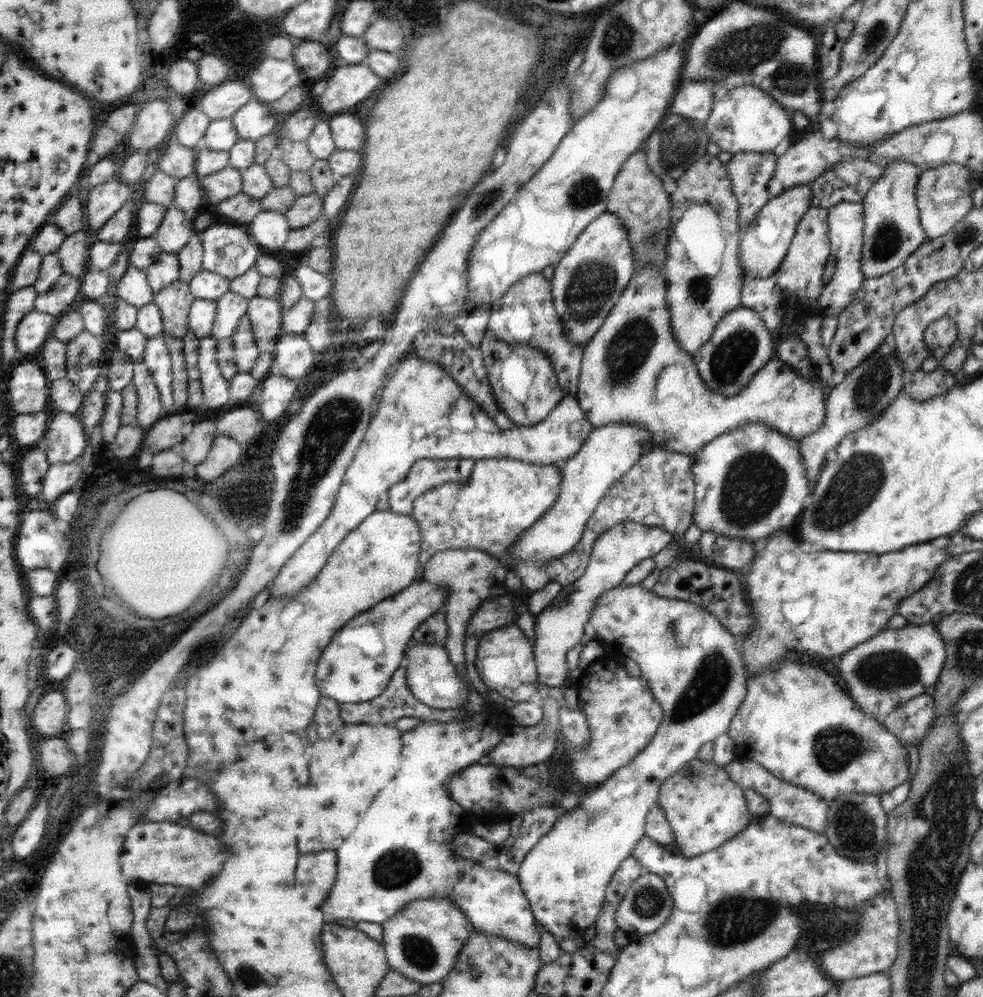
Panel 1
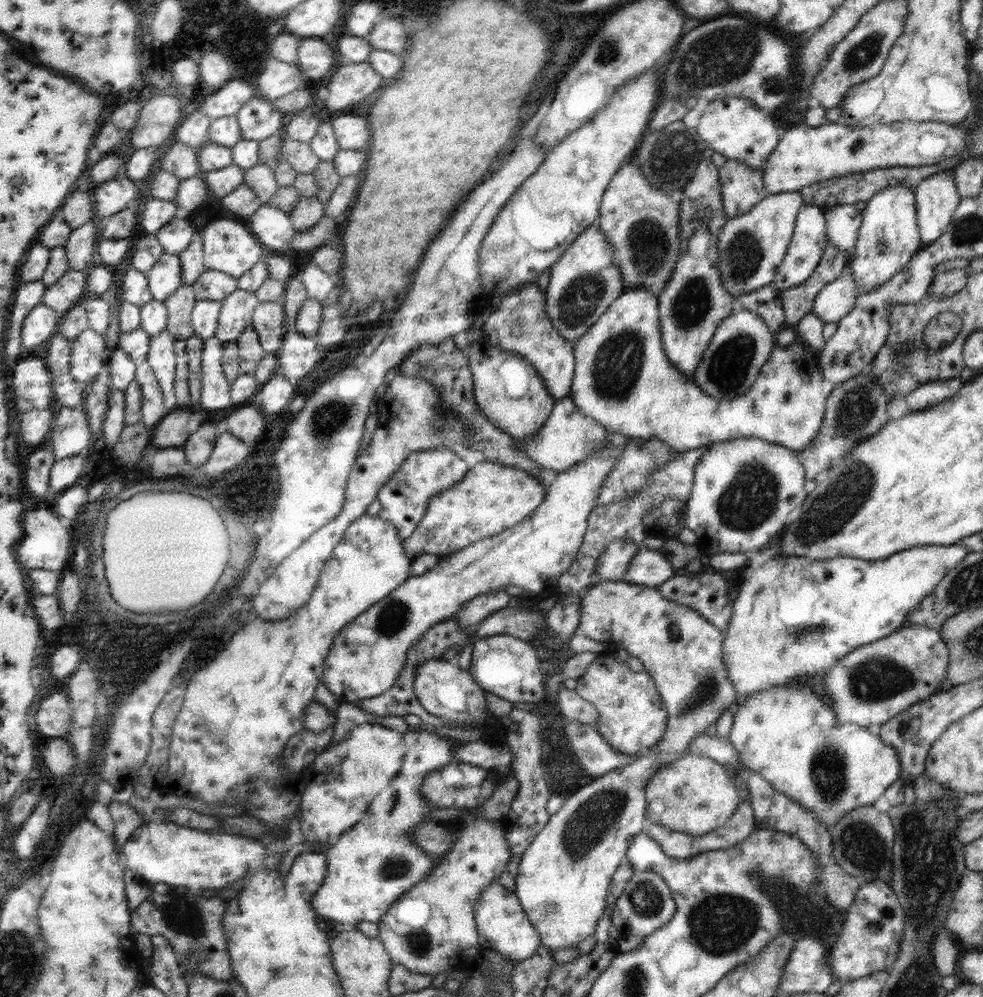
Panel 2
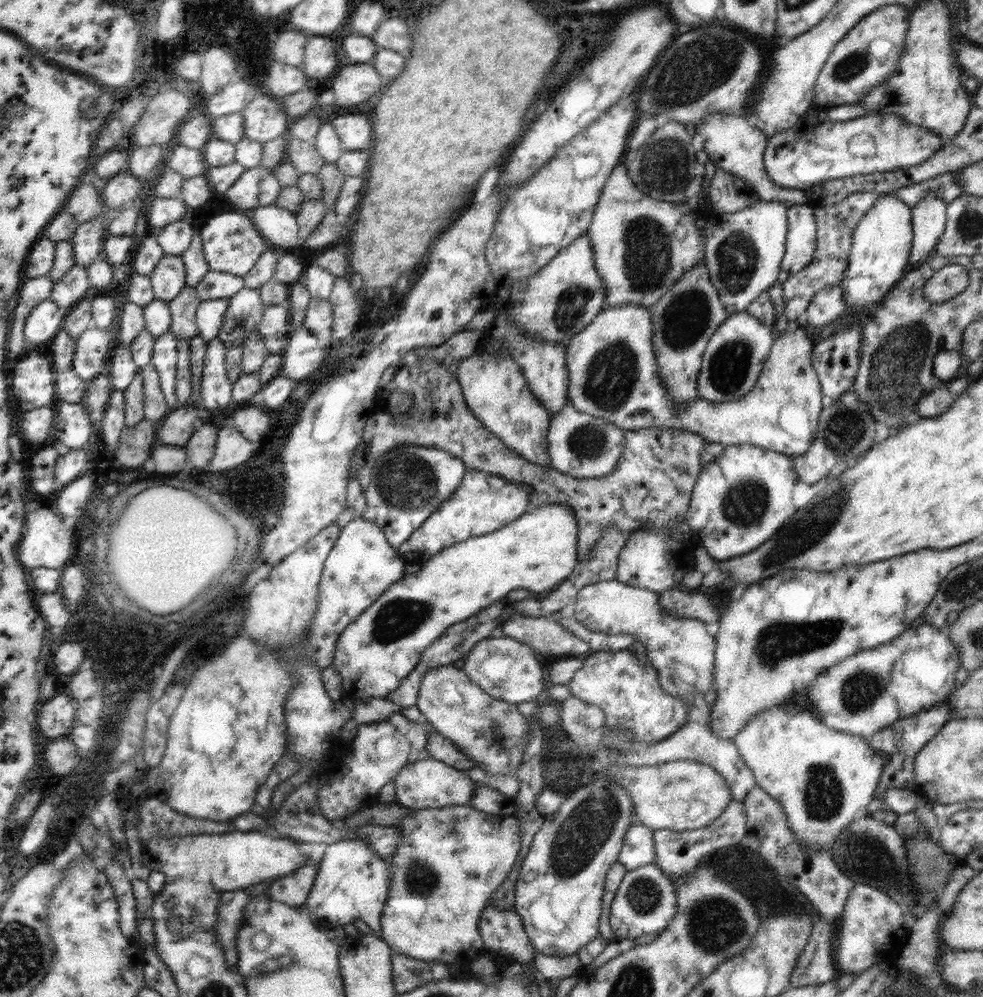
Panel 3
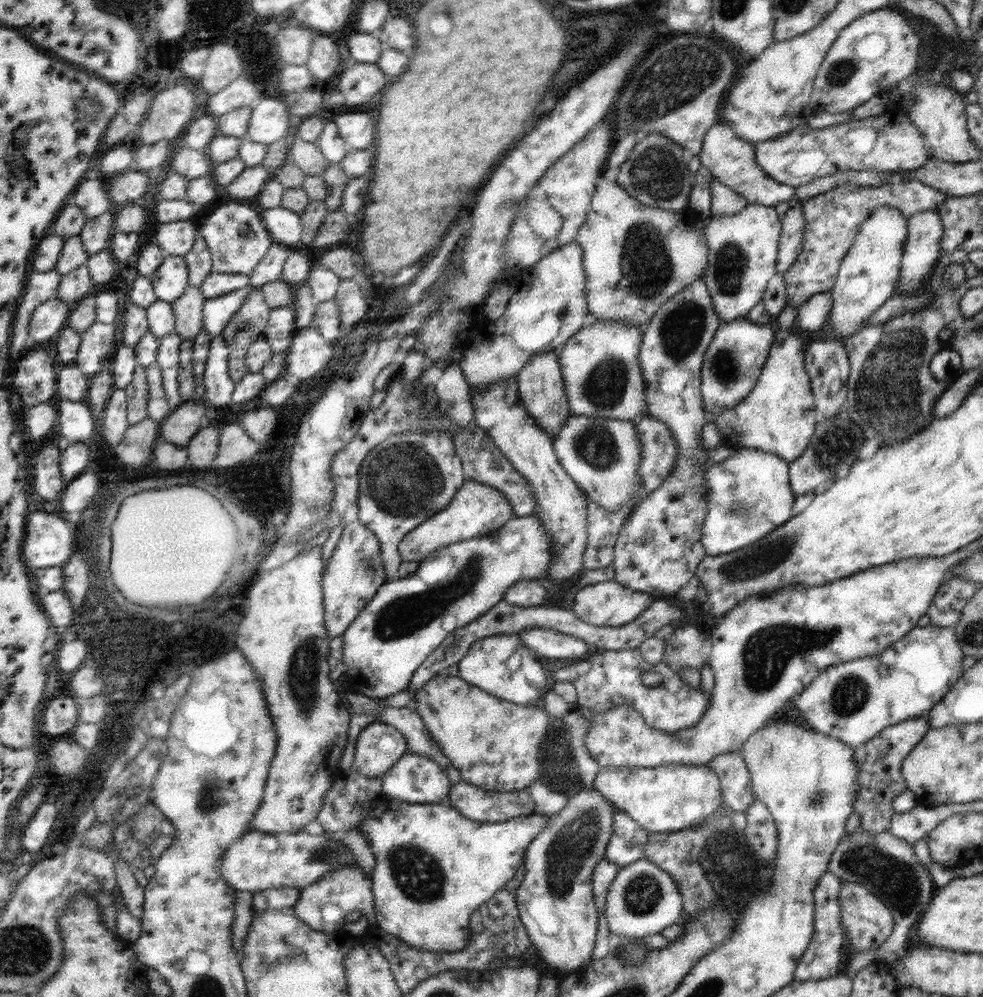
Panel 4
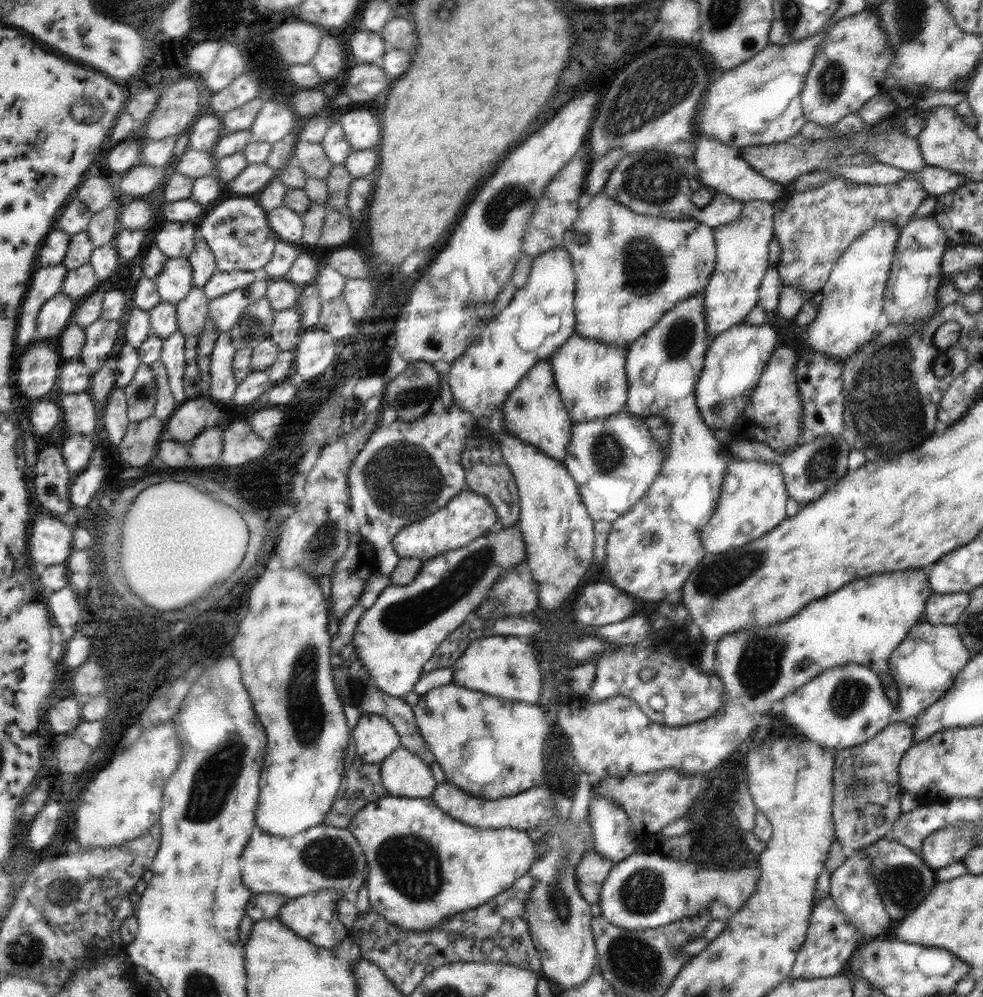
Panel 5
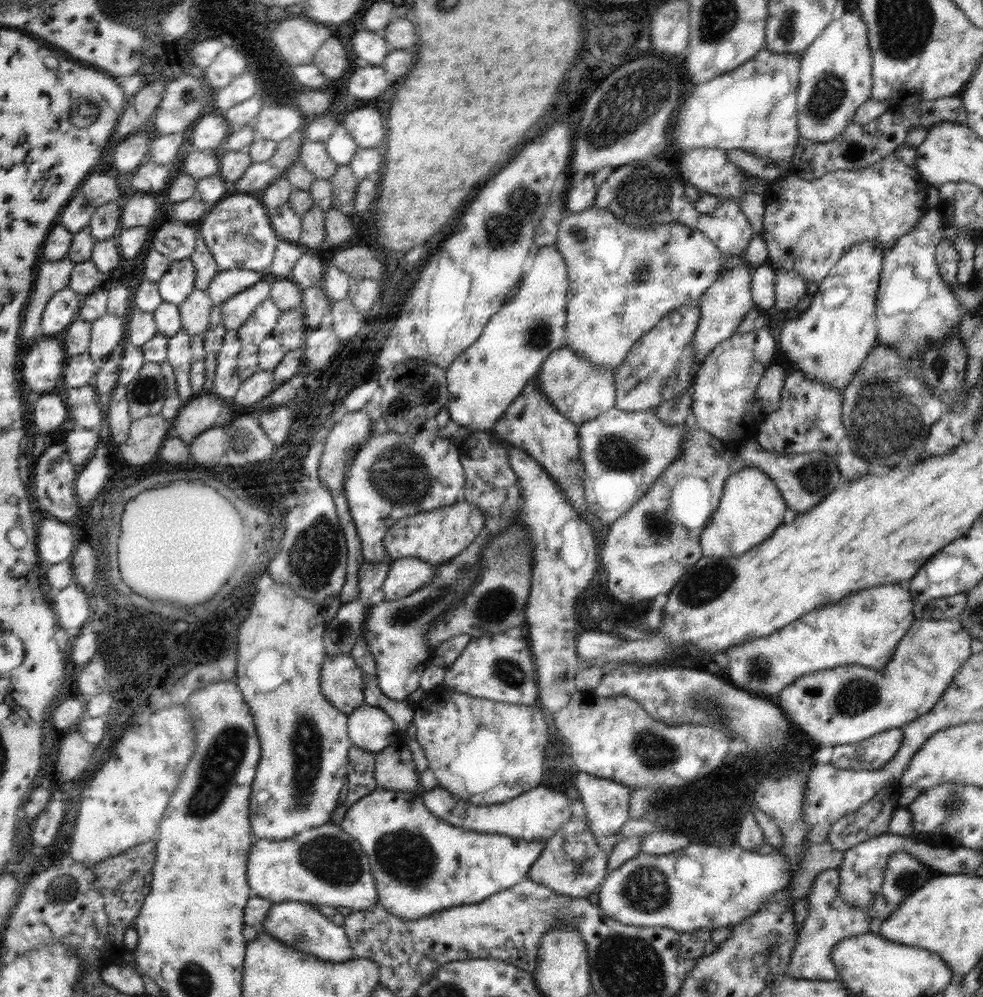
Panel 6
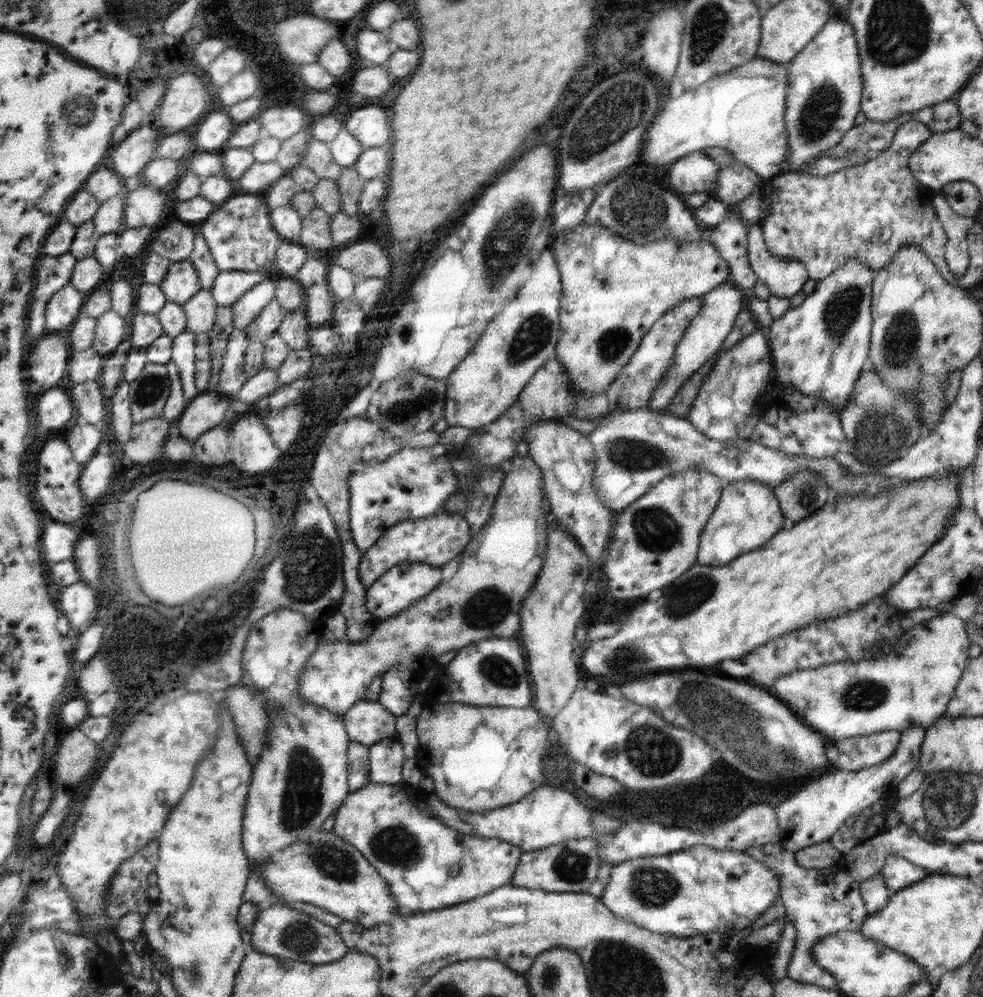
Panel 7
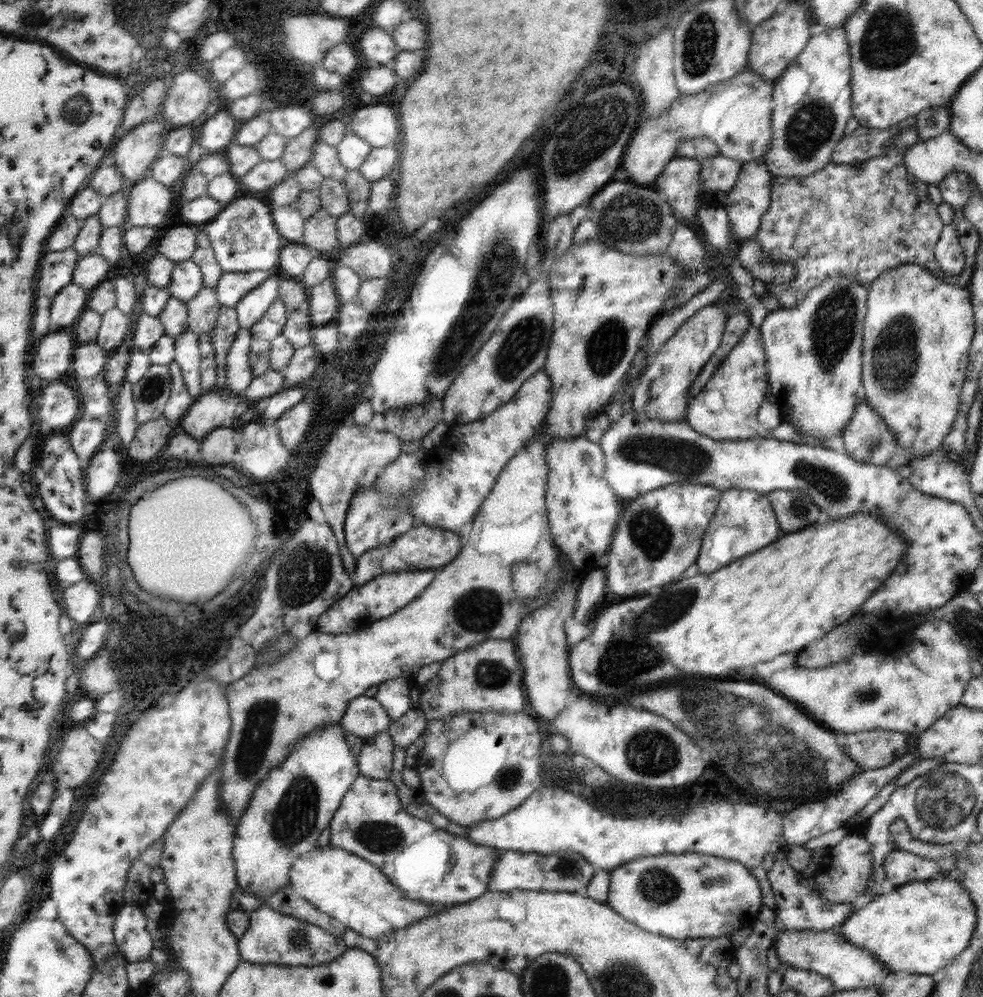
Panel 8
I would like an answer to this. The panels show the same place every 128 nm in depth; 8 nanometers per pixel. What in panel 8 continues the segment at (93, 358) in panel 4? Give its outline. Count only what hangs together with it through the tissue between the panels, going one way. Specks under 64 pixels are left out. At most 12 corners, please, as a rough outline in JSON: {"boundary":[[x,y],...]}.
{"boundary":[[114,307],[101,314],[94,342],[107,352],[120,346],[133,318]]}

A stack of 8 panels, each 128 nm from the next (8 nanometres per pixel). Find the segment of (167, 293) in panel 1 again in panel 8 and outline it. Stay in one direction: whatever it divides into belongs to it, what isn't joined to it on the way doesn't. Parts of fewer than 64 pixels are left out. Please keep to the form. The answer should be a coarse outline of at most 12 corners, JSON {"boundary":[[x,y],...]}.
{"boundary":[[204,287],[185,304],[188,331],[216,328],[221,304],[215,289]]}

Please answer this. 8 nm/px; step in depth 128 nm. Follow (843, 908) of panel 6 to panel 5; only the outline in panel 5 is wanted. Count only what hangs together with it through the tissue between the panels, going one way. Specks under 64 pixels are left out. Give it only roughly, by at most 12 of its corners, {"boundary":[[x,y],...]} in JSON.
{"boundary":[[828,894],[812,910],[791,977],[845,971],[864,934]]}

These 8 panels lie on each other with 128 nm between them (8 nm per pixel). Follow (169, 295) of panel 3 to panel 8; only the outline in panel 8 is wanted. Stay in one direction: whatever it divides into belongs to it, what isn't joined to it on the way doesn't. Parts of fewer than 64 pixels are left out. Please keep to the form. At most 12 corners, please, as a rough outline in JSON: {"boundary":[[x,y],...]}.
{"boundary":[[192,259],[176,261],[170,296],[188,302],[204,288]]}

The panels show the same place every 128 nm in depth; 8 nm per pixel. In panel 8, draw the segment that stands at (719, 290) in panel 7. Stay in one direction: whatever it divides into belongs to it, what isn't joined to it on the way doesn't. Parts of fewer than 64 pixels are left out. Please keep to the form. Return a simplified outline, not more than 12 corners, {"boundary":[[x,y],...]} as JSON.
{"boundary":[[718,303],[688,318],[632,391],[634,415],[685,420],[720,346]]}

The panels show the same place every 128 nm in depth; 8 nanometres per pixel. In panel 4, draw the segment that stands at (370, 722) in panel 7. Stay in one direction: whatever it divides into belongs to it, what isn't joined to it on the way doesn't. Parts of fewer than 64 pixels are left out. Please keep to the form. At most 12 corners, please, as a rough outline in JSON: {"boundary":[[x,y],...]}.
{"boundary":[[376,720],[358,734],[352,767],[383,778],[409,752]]}

